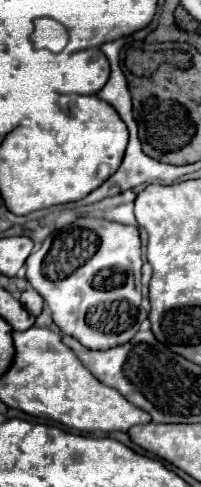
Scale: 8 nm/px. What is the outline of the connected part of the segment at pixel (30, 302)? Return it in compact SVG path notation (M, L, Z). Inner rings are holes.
M34 289L24 291L24 293L20 295L20 303L24 305L24 309L26 309L32 317L38 317L38 315L40 315L40 311L42 311L42 305L44 305L42 297L40 297Z

